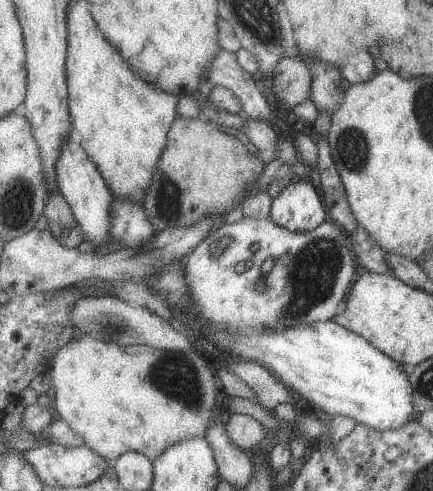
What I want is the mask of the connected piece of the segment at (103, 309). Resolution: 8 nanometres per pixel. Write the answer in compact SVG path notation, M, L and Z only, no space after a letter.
M84 295L69 312L73 328L78 328L83 336L103 340L119 346L149 345L161 350L183 350L188 352L192 345L189 338L175 330L167 320L163 320L143 306L135 306L109 295Z

